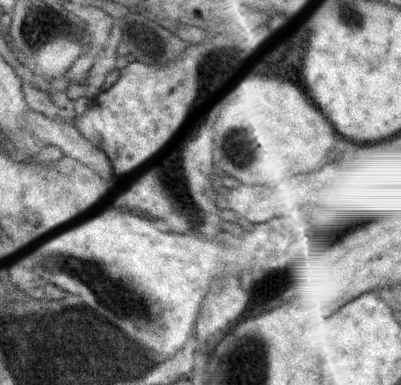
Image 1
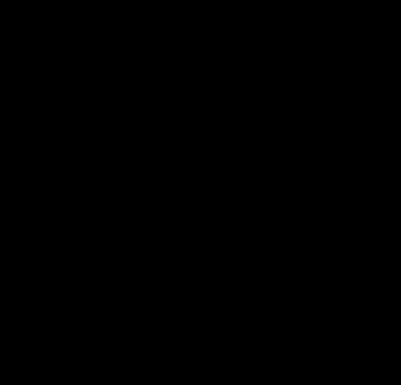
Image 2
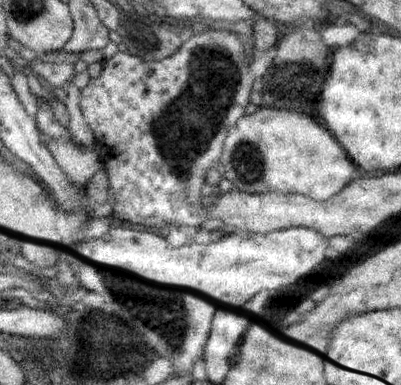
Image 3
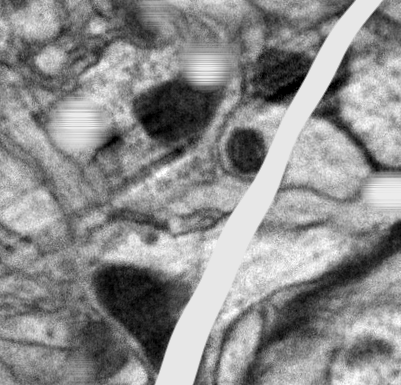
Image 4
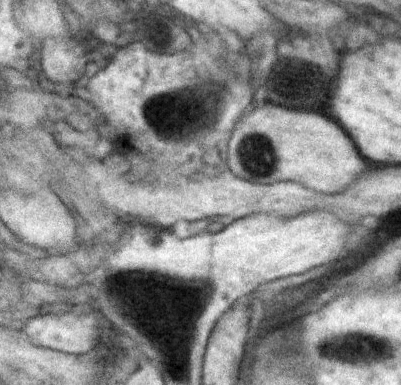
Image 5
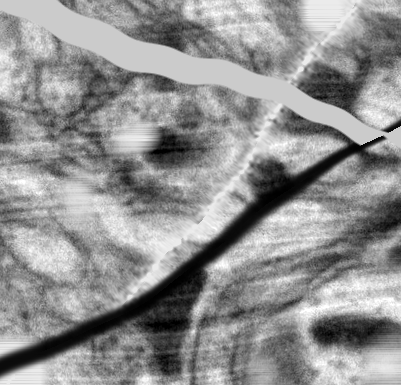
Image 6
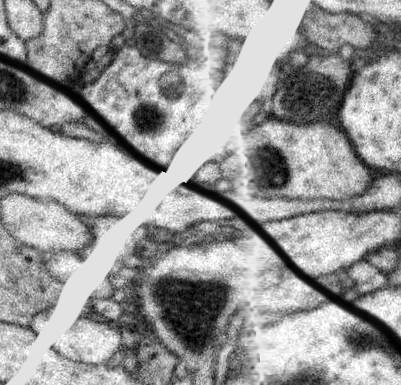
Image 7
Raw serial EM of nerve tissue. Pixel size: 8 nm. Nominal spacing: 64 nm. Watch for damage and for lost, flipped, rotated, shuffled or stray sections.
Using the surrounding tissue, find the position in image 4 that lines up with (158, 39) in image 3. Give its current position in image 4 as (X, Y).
(152, 25)

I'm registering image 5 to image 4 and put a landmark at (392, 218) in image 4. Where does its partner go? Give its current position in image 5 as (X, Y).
(378, 210)

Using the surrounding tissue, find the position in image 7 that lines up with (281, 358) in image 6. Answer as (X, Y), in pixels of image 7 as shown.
(304, 363)

